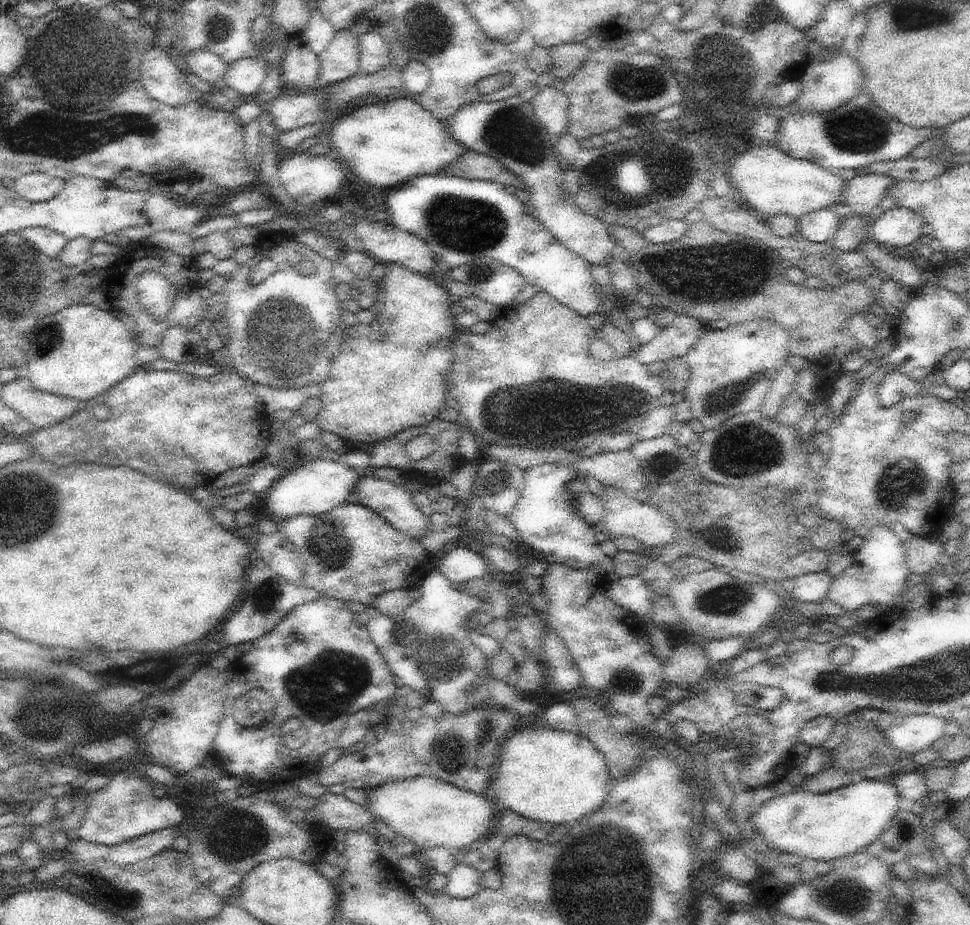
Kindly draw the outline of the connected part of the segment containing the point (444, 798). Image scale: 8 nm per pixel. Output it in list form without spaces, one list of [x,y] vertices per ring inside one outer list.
[[[434,775],[390,780],[366,791],[368,812],[396,834],[412,840],[420,851],[436,847],[446,847],[454,852],[467,851],[472,842],[488,838],[495,828],[494,799],[491,796],[478,796]]]

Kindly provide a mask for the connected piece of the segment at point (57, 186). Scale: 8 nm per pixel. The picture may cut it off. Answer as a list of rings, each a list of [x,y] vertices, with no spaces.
[[[28,173],[15,181],[13,189],[26,200],[46,202],[58,196],[64,185],[65,181],[48,173]]]

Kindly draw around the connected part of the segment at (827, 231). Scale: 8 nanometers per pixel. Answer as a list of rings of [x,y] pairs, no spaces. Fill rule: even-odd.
[[[822,209],[808,212],[798,219],[799,231],[811,242],[830,242],[842,222],[834,210]]]

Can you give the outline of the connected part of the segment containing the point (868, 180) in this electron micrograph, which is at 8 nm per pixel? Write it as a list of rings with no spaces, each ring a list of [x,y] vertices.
[[[864,172],[862,175],[856,175],[852,179],[844,182],[844,205],[850,206],[851,212],[859,213],[867,217],[870,210],[880,206],[882,199],[886,196],[888,188],[894,184],[890,176],[882,176],[878,173]]]

